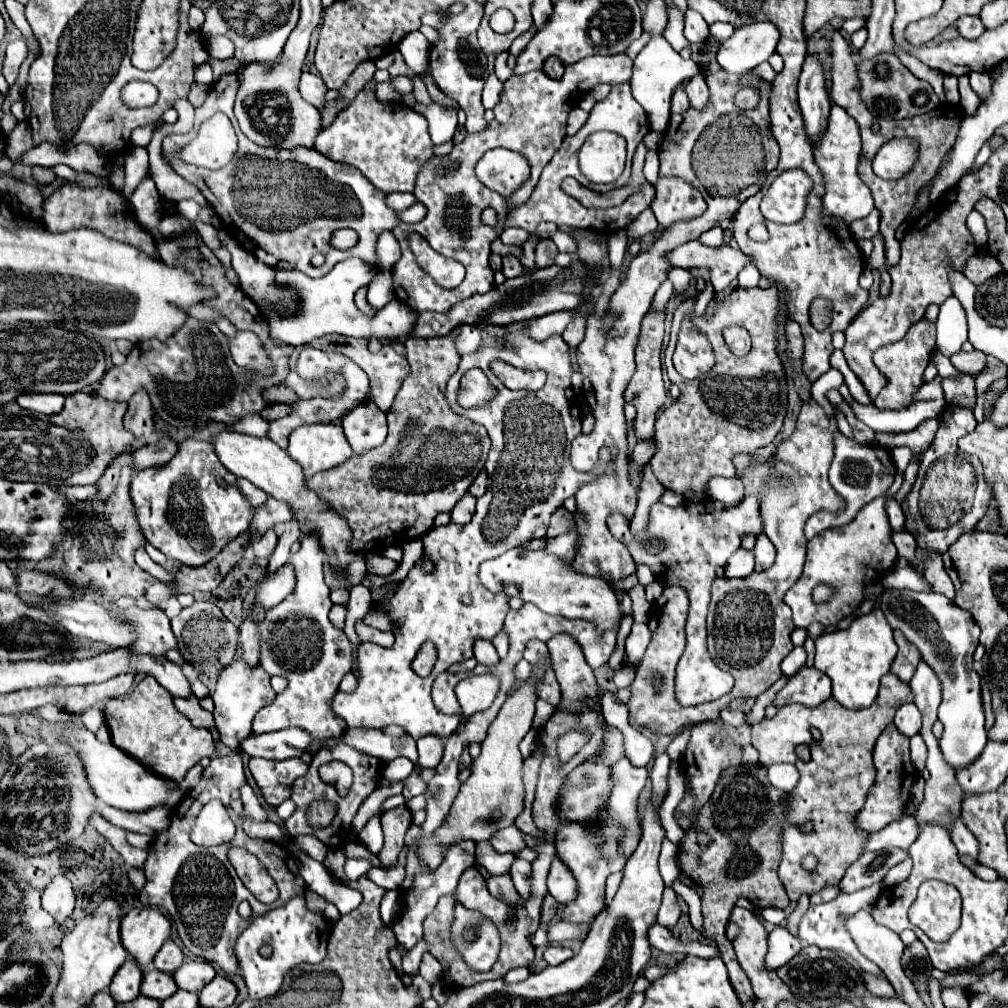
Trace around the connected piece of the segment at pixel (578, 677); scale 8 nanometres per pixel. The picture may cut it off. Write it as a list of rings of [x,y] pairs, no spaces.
[[[561,633],[549,639],[547,647],[563,695],[559,709],[581,711],[583,699],[599,699],[593,671],[587,665],[577,639],[567,633]]]

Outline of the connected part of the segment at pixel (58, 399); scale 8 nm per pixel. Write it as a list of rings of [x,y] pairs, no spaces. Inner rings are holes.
[[[23,393],[15,399],[19,407],[25,411],[35,411],[35,413],[59,413],[63,411],[65,397],[63,395],[45,395],[45,393]]]

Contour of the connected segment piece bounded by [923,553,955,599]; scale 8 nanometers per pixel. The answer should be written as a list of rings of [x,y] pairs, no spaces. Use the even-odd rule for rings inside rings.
[[[927,553],[927,557],[923,559],[923,577],[933,585],[933,591],[937,593],[943,593],[947,595],[949,599],[955,597],[955,589],[953,589],[953,583],[943,567],[943,561],[941,561],[941,553]]]

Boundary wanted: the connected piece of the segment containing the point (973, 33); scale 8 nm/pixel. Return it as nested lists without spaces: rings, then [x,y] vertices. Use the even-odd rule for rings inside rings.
[[[965,15],[965,17],[959,17],[959,19],[957,19],[957,31],[959,31],[965,39],[975,39],[975,37],[979,37],[979,35],[985,31],[985,25],[983,25],[983,21],[981,21],[979,17],[969,17],[969,15]]]

